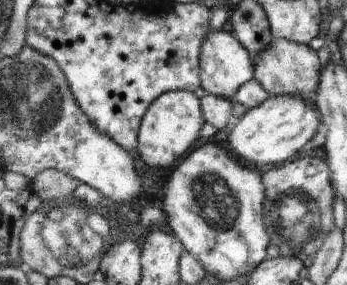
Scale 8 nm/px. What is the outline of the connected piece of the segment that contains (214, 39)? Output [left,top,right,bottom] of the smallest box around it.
[199,30,253,101]

